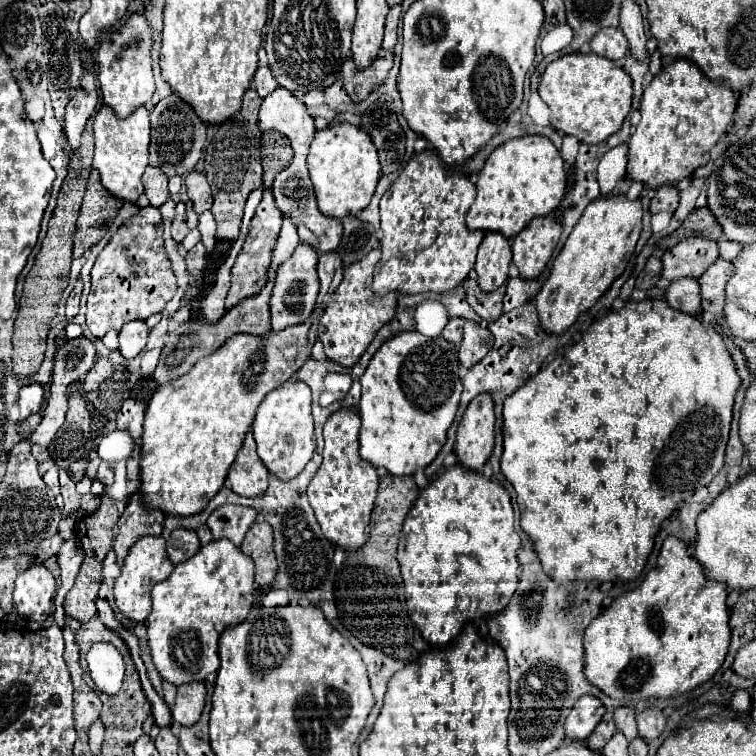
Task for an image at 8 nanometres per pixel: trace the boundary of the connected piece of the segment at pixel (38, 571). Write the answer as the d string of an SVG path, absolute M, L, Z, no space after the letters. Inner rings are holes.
M38 563L20 573L14 583L14 605L18 613L30 621L44 623L48 619L54 595L54 575Z

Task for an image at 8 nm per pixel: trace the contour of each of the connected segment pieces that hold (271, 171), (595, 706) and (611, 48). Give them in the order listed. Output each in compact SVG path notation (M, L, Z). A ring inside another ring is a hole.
M266 131L262 135L262 167L264 167L264 187L272 187L274 177L290 163L292 149L290 141L278 131Z
M582 695L578 697L576 705L572 707L568 719L566 719L566 737L574 741L584 741L594 731L594 727L600 723L606 709L602 707L602 701L594 695Z
M606 27L602 31L598 31L598 35L594 35L594 39L590 41L590 47L594 53L598 53L600 57L606 59L622 59L628 51L628 39L622 33L622 29L614 29L614 27Z

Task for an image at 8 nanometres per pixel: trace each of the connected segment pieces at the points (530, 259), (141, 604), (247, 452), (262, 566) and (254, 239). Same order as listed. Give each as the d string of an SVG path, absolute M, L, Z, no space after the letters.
M546 215L532 219L526 225L526 231L512 239L512 261L520 269L522 279L534 279L544 271L560 235L562 225L554 217Z
M146 535L142 539L138 539L130 547L130 551L124 559L124 565L122 565L122 573L114 585L114 599L116 599L118 609L132 621L144 621L152 611L152 599L150 599L152 587L158 581L166 579L172 573L172 567L174 565L170 563L170 559L166 555L166 539L164 537Z
M248 431L240 453L228 471L226 483L230 485L230 489L234 493L254 497L254 495L260 495L266 491L268 479L270 479L270 473L268 473L266 465L260 461L260 457L256 453L254 437Z
M254 521L240 545L240 549L254 559L256 583L260 587L272 585L276 571L278 571L278 563L276 563L276 555L274 555L272 545L274 545L272 527L266 521Z
M264 189L264 195L262 195L262 201L252 217L252 223L250 223L250 233L246 237L246 243L244 243L244 249L240 251L234 267L232 267L232 287L228 291L228 297L226 297L226 307L234 307L236 303L240 303L242 299L246 297L252 297L256 295L264 283L266 283L266 269L270 265L270 257L272 257L272 247L276 243L276 237L280 233L280 225L282 225L282 215L278 215L278 207L274 203L274 195L272 195L272 189Z

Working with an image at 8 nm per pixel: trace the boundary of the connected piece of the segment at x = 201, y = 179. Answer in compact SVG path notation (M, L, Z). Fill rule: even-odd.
M196 171L188 173L184 179L184 187L186 187L188 197L194 201L196 213L202 213L212 207L212 191L210 191L210 185L208 185L204 173L196 173Z

